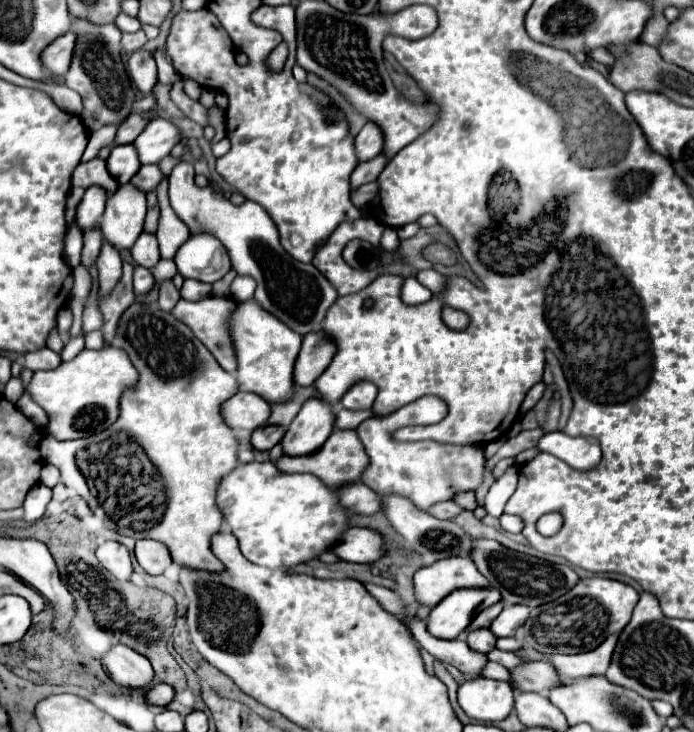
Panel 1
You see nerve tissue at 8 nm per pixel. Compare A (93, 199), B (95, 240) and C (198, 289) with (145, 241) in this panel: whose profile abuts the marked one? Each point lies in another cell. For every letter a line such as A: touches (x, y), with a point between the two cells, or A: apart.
A: apart
B: apart
C: apart

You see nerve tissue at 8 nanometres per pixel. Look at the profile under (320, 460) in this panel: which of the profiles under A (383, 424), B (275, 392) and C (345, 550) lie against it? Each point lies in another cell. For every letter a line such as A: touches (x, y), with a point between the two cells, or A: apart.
A: touches (365, 453)
B: apart
C: apart

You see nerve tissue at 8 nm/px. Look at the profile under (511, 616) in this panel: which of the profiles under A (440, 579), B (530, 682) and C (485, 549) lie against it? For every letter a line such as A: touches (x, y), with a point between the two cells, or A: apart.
A: apart
B: apart
C: touches (519, 603)

